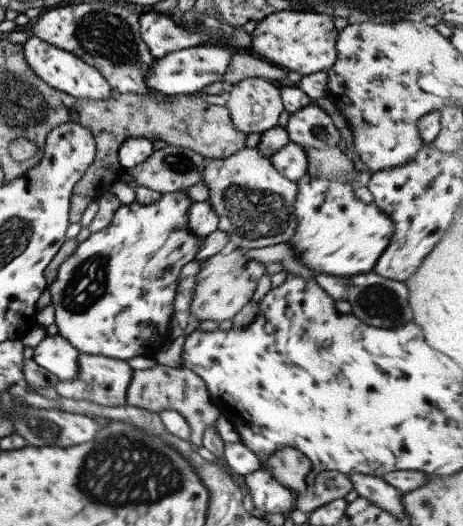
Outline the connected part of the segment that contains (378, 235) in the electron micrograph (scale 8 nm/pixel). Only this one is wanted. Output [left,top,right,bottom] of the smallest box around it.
[286,174,393,277]

